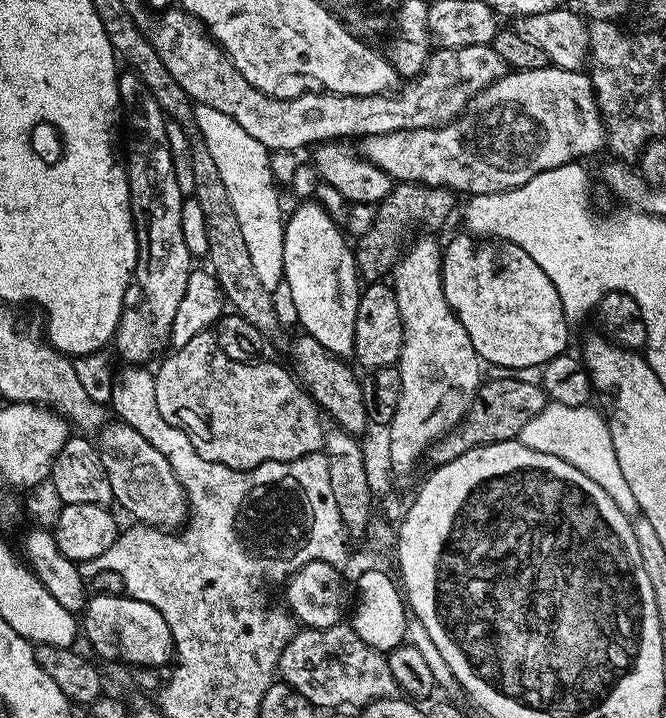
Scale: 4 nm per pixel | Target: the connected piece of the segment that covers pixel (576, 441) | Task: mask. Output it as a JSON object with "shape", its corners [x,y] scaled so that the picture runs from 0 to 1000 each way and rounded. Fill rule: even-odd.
{"shape":[[[824,560],[814,577],[802,577],[790,593],[784,593],[778,609],[784,621],[796,621],[796,627],[808,627],[814,632],[832,632],[832,638],[844,638],[862,649],[862,655],[874,655],[880,666],[892,666],[916,694],[922,694],[922,705],[944,720],[961,713],[958,699],[946,677],[928,650],[928,638],[922,632],[922,616],[916,610],[913,586],[899,567],[889,568],[883,563],[874,565],[844,565]]]}

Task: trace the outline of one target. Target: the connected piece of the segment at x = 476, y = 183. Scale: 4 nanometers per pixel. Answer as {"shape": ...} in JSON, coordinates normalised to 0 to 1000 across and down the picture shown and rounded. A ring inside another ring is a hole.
{"shape":[[[824,92],[821,95],[809,95],[808,97],[790,97],[788,100],[760,99],[757,106],[730,120],[715,134],[710,134],[701,150],[673,173],[659,174],[656,178],[601,180],[596,184],[571,185],[566,189],[548,189],[545,191],[544,201],[547,201],[547,206],[544,205],[547,221],[554,223],[557,228],[574,235],[581,245],[589,247],[590,252],[608,256],[644,256],[653,262],[677,262],[686,270],[703,267],[701,272],[710,274],[722,273],[724,270],[758,267],[760,265],[776,262],[790,253],[796,253],[796,248],[802,248],[820,237],[832,237],[845,228],[875,224],[878,221],[875,217],[889,217],[899,206],[905,208],[908,205],[910,191],[907,187],[907,164],[895,148],[895,134],[889,128],[887,104],[877,97],[863,100],[862,97]]]}

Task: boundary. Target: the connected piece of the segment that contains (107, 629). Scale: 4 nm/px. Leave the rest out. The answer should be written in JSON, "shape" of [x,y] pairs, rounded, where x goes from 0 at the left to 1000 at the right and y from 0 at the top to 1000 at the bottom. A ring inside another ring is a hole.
{"shape":[[[134,829],[123,854],[123,886],[156,919],[174,919],[182,914],[197,928],[245,932],[245,925],[260,918],[258,879],[249,872],[249,861],[225,844],[225,838],[207,838],[200,830]]]}

